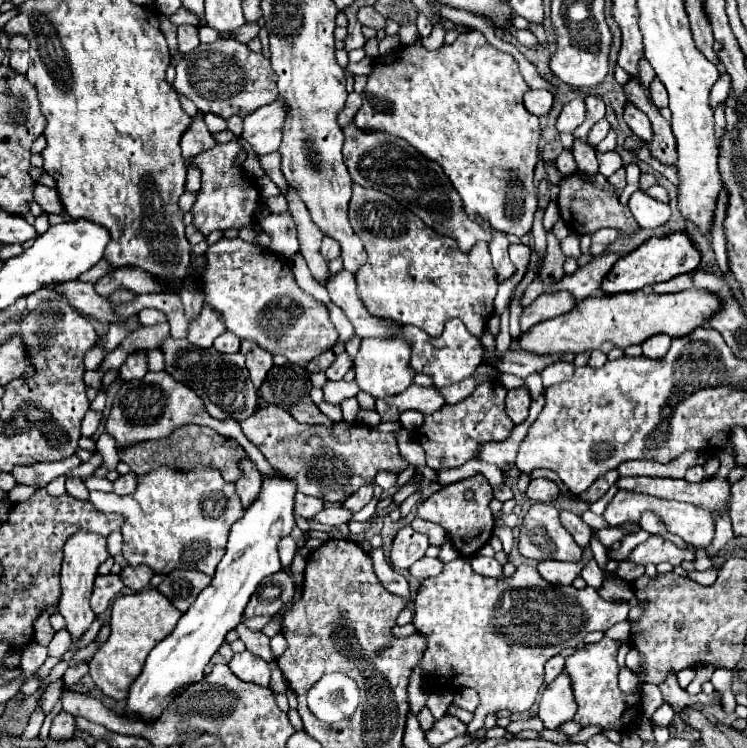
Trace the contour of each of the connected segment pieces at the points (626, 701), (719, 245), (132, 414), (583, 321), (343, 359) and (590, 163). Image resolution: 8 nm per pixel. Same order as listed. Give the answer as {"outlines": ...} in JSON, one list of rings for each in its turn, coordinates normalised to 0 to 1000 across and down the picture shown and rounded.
{"outlines":[[[[809,850],[803,858],[784,861],[782,866],[774,866],[766,877],[758,880],[758,896],[766,906],[766,922],[768,922],[768,933],[774,941],[768,965],[776,968],[779,973],[803,971],[809,976],[817,973],[817,976],[833,979],[833,976],[841,976],[846,965],[851,965],[859,957],[857,928],[835,928],[827,920],[825,872],[827,872],[827,858]]],[[[956,289],[956,294],[953,294],[953,313],[950,313],[950,324],[953,324],[956,340],[959,340],[961,358],[967,361],[967,366],[975,366],[975,364],[977,364],[977,358],[975,358],[975,348],[972,348],[972,318],[969,318],[967,291],[964,291],[964,289]]],[[[198,497],[187,508],[163,511],[163,516],[158,519],[158,524],[153,529],[147,556],[142,561],[142,580],[147,580],[155,588],[155,599],[169,599],[174,594],[222,586],[222,583],[228,583],[228,578],[233,578],[236,572],[249,570],[249,567],[278,570],[297,583],[316,586],[319,594],[327,599],[349,634],[357,636],[369,634],[369,630],[356,616],[348,602],[324,580],[316,561],[289,561],[289,559],[284,559],[276,551],[270,532],[265,532],[265,527],[260,521],[254,521],[252,516],[233,508],[225,497]]],[[[924,385],[908,393],[878,393],[870,388],[854,390],[830,390],[822,396],[790,396],[784,401],[774,401],[768,414],[744,422],[739,428],[728,428],[712,436],[707,444],[696,447],[685,455],[683,468],[688,471],[710,471],[710,473],[776,473],[803,468],[814,473],[819,465],[838,465],[843,460],[859,460],[865,452],[876,447],[894,447],[900,452],[918,449],[929,439],[942,436],[945,428],[964,412],[959,396],[953,390]]],[[[458,471],[458,473],[452,473],[452,481],[447,481],[447,487],[436,495],[436,503],[439,503],[439,508],[458,508],[469,492],[471,492],[471,481],[463,471]]],[[[770,183],[766,197],[774,227],[782,233],[798,233],[801,230],[801,217],[795,199]]]]}

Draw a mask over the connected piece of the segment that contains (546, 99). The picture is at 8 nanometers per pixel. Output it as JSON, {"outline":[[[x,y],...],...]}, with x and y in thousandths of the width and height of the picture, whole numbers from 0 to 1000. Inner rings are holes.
{"outline":[[[707,120],[701,126],[701,142],[710,152],[728,155],[739,144],[739,126],[736,120]]]}

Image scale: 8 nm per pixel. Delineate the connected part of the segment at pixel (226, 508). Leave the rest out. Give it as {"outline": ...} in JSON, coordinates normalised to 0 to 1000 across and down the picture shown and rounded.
{"outline":[[[222,623],[185,639],[179,660],[158,663],[153,658],[120,658],[123,674],[134,684],[155,684],[169,693],[163,706],[163,743],[171,757],[198,754],[212,767],[230,762],[262,762],[286,770],[297,738],[303,738],[303,717],[313,695],[327,684],[313,647],[297,642],[286,626],[262,626],[260,631],[236,631]]]}

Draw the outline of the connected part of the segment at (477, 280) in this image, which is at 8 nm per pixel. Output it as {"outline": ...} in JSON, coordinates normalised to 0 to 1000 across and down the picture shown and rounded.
{"outline":[[[474,246],[469,267],[469,299],[487,324],[493,350],[479,361],[479,393],[495,420],[519,425],[538,433],[554,433],[576,449],[589,449],[600,425],[616,425],[635,449],[645,449],[653,425],[661,420],[661,396],[667,388],[667,366],[661,364],[659,345],[651,324],[640,324],[632,337],[613,337],[613,326],[602,316],[589,316],[573,305],[557,286],[538,278],[527,265],[511,265],[503,254],[490,254]]]}

